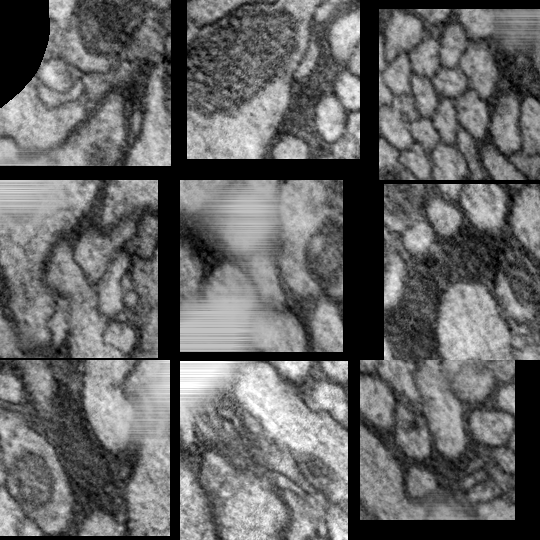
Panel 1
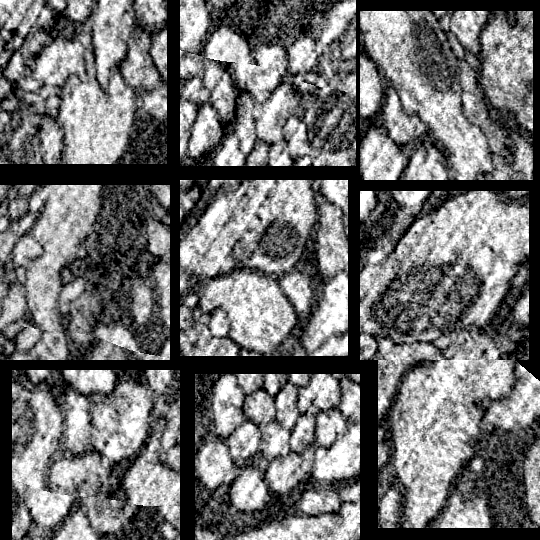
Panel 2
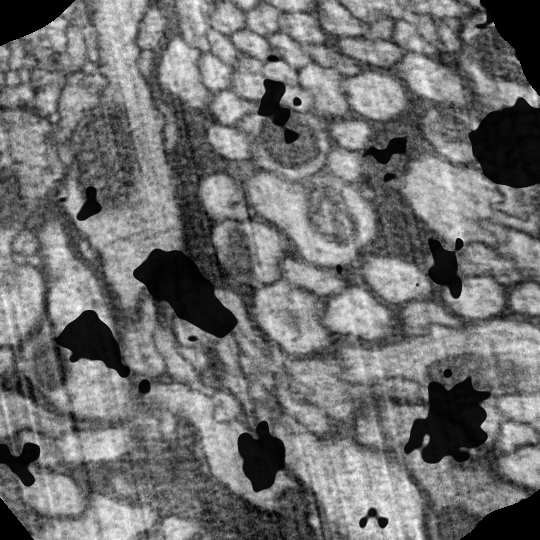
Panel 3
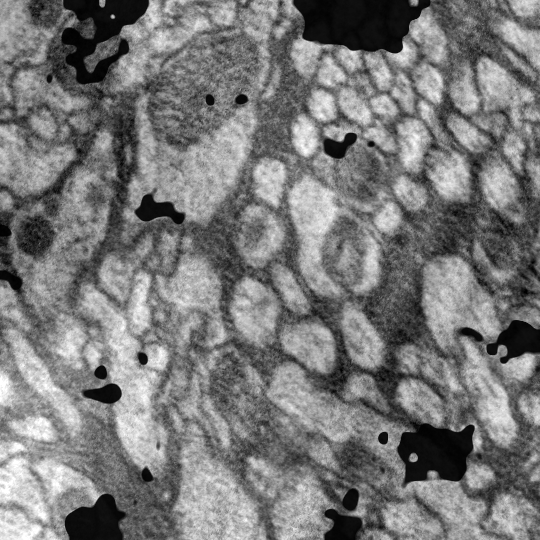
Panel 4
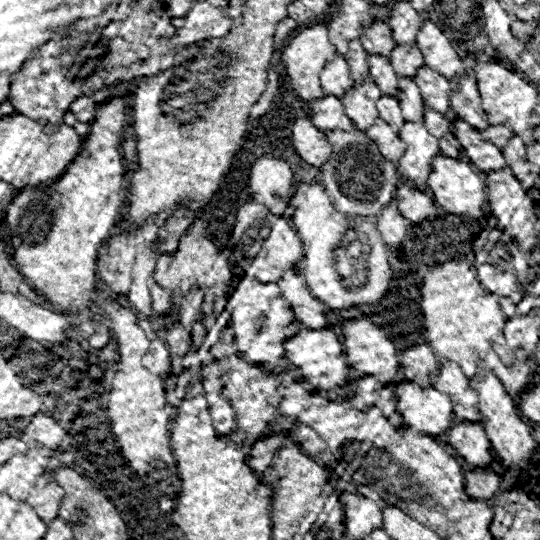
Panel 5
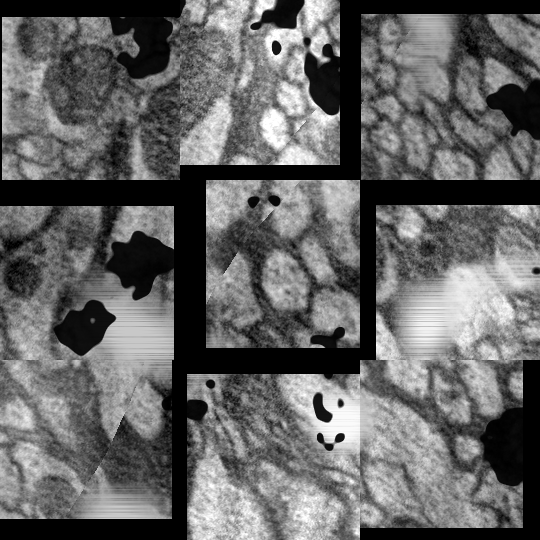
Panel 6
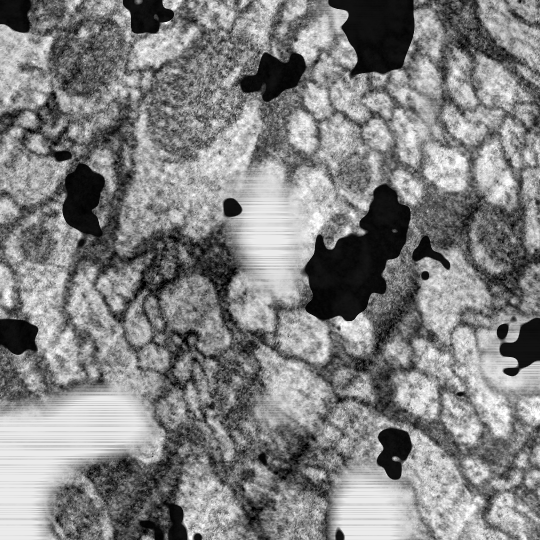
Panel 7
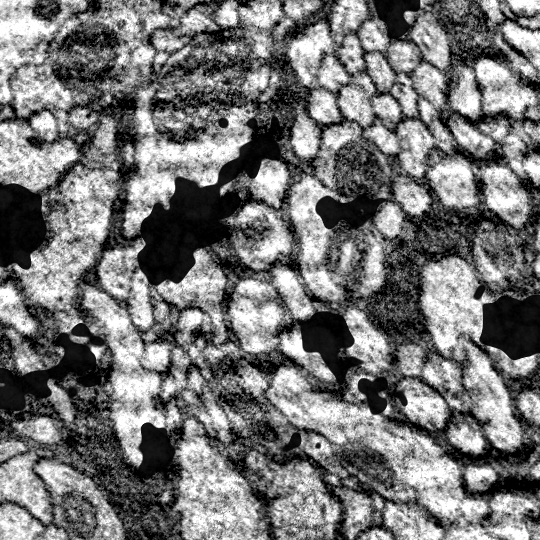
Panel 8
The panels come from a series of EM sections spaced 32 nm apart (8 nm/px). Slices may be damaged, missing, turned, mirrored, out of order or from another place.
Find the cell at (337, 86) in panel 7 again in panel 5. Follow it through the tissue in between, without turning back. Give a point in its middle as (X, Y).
(362, 104)

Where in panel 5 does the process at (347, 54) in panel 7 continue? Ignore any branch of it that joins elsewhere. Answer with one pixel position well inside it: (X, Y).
(358, 58)

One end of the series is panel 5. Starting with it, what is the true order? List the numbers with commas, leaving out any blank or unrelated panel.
5, 3, 2, 8, 4, 1, 6, 7

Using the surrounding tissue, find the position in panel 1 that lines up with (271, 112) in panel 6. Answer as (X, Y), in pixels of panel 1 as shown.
(328, 100)

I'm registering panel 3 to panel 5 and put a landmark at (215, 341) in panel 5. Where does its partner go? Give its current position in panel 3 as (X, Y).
(264, 360)

